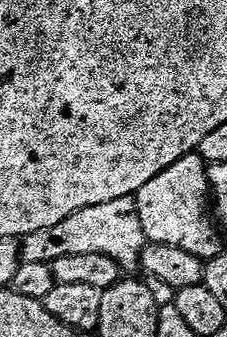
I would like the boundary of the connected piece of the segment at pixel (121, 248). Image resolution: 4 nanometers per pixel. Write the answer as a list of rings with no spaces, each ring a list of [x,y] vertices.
[[[116,197],[101,204],[88,205],[73,212],[59,223],[49,228],[36,229],[35,232],[22,235],[19,242],[19,253],[22,261],[52,263],[59,256],[86,255],[90,252],[103,252],[111,255],[124,271],[136,267],[140,261],[140,250],[146,245],[147,239],[139,221],[136,199]]]

